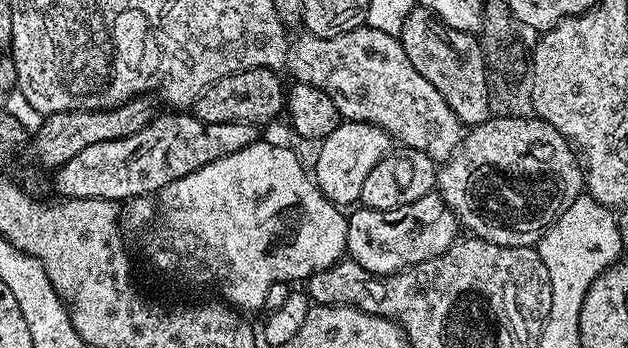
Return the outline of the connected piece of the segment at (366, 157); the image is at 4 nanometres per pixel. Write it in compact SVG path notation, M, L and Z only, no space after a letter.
M345 120L338 128L331 130L328 138L320 141L318 148L321 149L317 152L317 161L314 162L313 168L311 164L315 187L322 196L329 199L330 204L353 206L360 201L367 174L371 174L371 170L375 170L375 166L379 166L379 162L383 162L383 158L389 155L391 137L388 132L374 124Z

